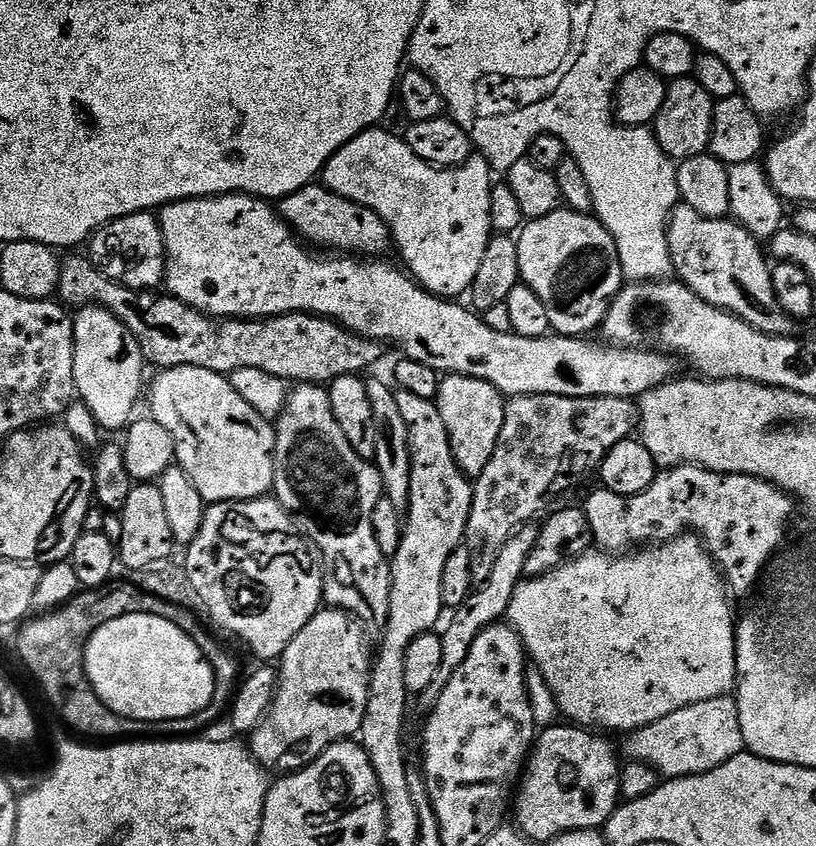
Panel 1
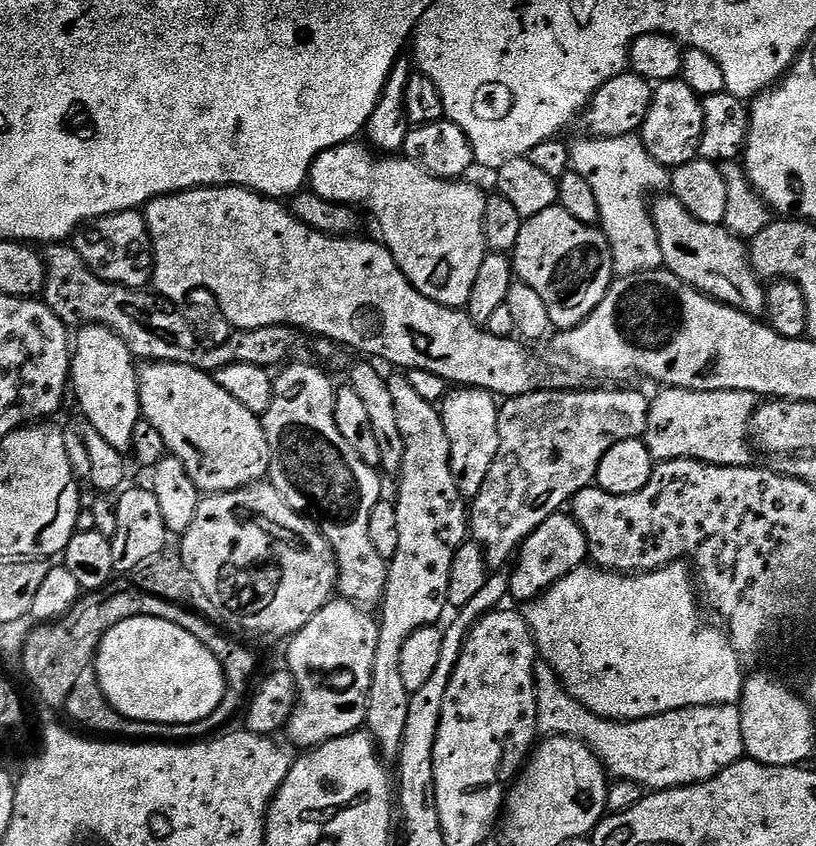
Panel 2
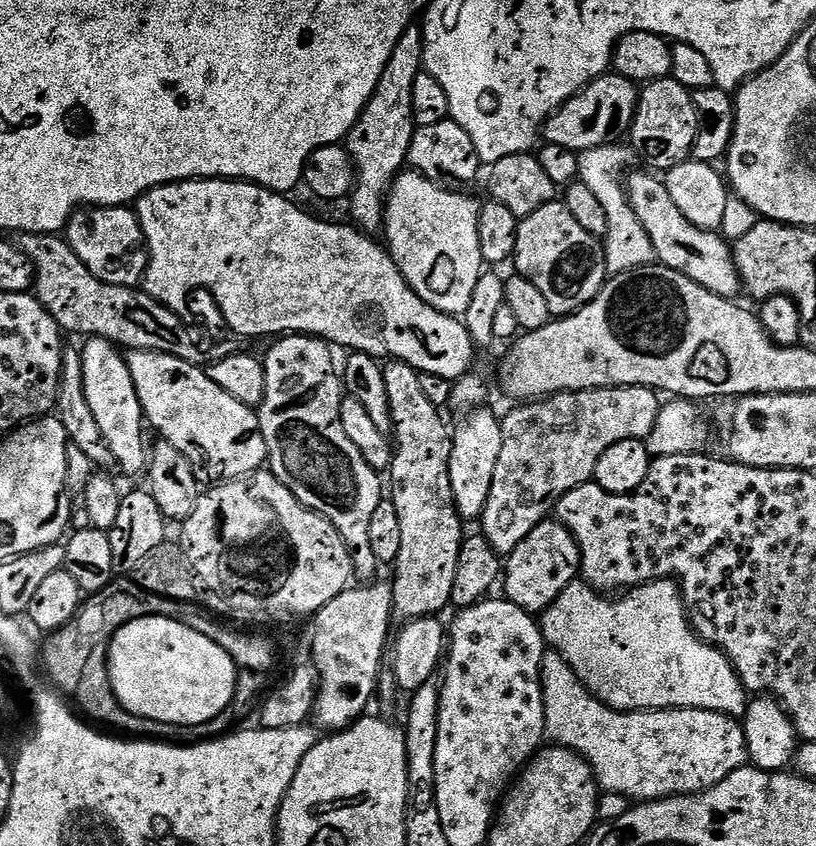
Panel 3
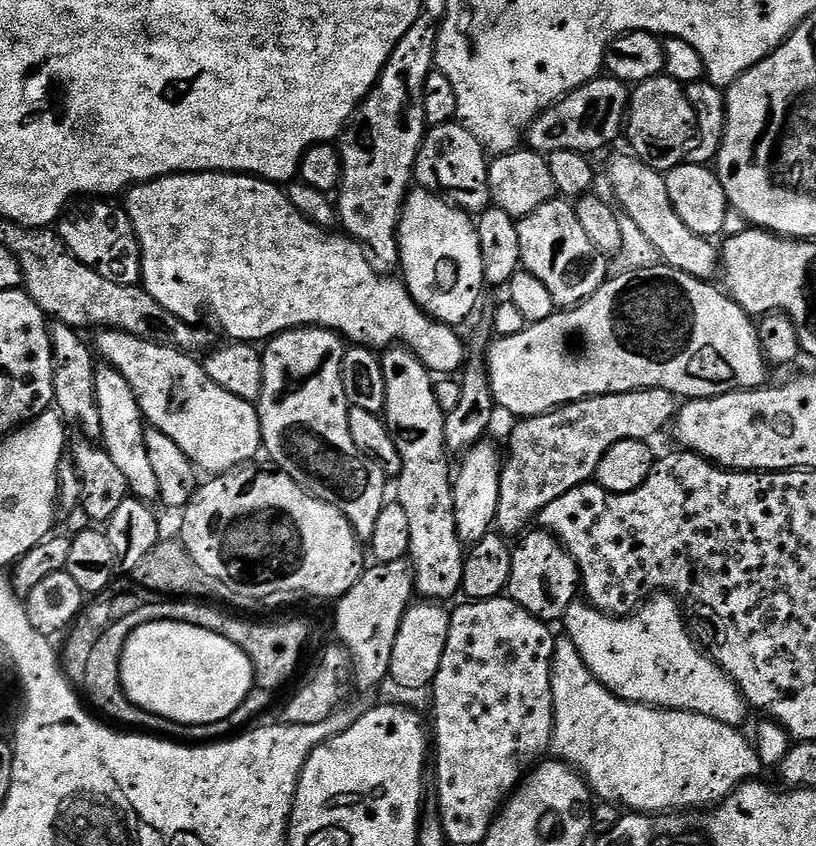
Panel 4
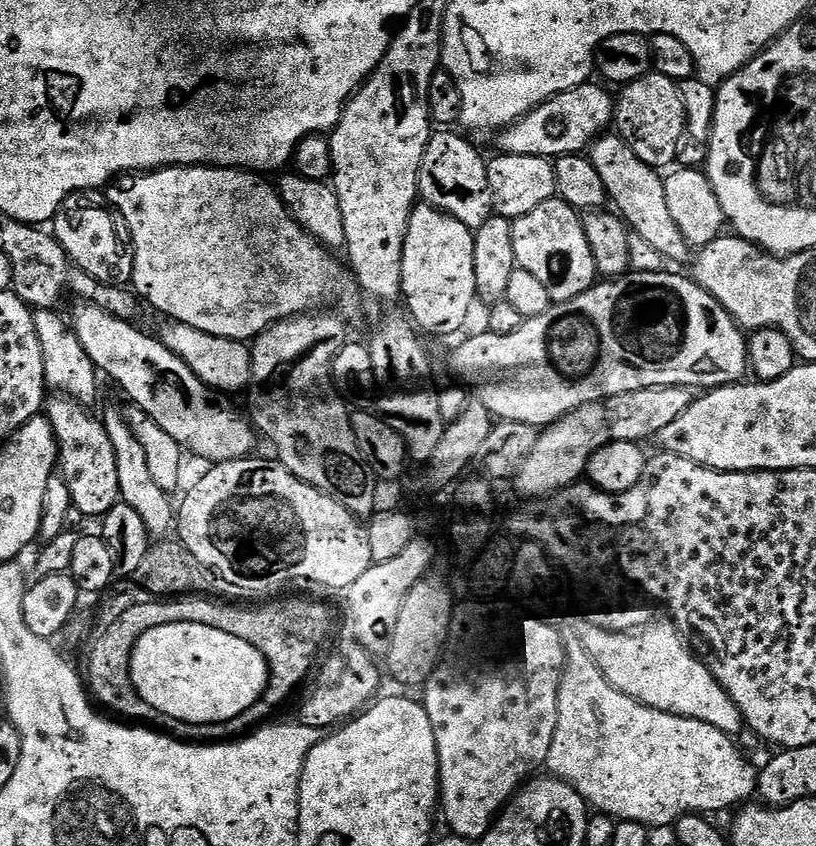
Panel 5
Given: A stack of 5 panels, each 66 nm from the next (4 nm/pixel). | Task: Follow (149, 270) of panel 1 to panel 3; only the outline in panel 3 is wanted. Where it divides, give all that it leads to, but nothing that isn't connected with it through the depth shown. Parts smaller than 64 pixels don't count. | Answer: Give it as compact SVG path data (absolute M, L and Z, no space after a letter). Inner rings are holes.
M85 206L73 212L69 218L66 239L94 278L123 288L135 288L143 281L148 268L148 243L144 241L140 220L131 207Z

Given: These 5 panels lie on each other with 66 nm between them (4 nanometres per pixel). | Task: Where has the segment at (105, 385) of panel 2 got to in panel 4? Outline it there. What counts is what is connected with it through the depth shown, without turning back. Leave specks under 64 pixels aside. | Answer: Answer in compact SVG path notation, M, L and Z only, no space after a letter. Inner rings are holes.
M97 367L96 396L98 413L101 414L102 447L114 460L115 465L122 470L122 475L128 483L129 493L137 500L159 501L158 478L150 467L150 454L146 454L144 441L146 421L134 398L134 390L130 390L130 382L126 382L126 378L122 378L122 374L114 367Z

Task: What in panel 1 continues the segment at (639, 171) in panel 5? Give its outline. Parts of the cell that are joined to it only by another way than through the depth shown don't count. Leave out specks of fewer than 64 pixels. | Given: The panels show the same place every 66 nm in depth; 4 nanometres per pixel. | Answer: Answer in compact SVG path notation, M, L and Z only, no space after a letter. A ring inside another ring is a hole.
M681 202L668 221L668 245L675 275L691 292L767 336L795 333L797 321L774 294L769 257L766 252L764 257L761 241L755 240L741 224L731 218L712 220Z

